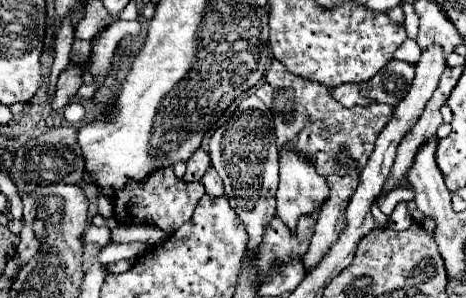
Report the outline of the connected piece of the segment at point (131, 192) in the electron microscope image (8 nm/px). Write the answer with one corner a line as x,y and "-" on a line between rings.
162,167
152,171
144,181
128,179
128,183
114,193
114,217
120,225
162,225
178,231
194,213
196,203
204,195
200,181
188,183
174,175
174,167

